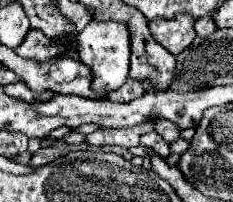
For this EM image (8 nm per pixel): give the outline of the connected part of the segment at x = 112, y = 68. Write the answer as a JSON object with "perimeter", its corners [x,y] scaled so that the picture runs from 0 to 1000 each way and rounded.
{"perimeter":[[[395,99],[343,168],[335,168],[335,267],[369,327],[412,376],[412,406],[395,406],[403,455],[464,465],[498,436],[515,436],[549,396],[549,317],[558,317],[558,149],[524,109],[412,109]]]}

